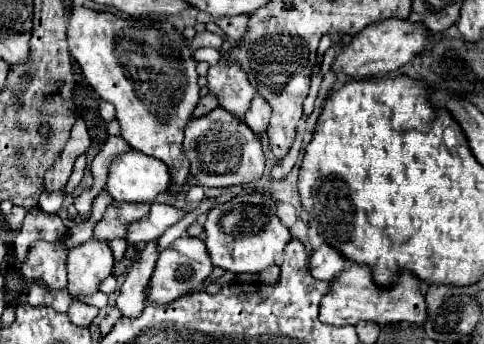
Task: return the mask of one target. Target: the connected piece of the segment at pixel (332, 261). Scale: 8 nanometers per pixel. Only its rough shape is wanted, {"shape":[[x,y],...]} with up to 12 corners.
{"shape":[[323,244],[311,256],[311,274],[331,280],[351,266],[339,250]]}

